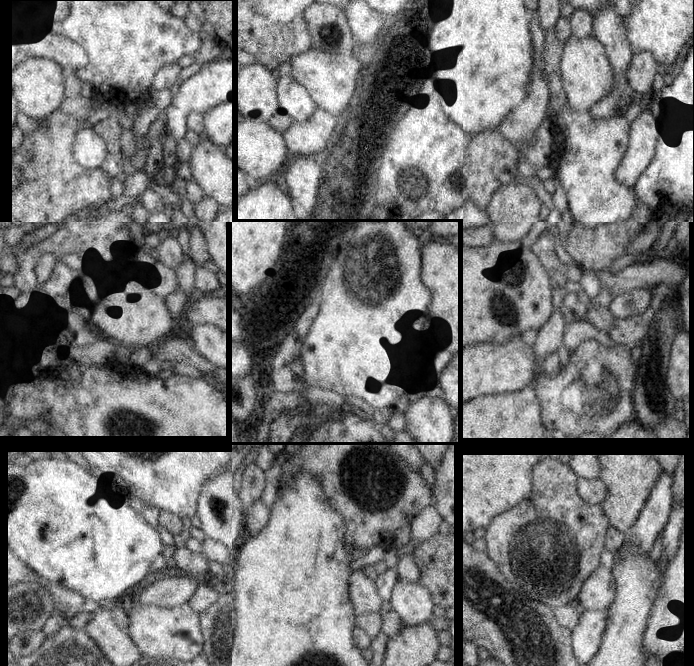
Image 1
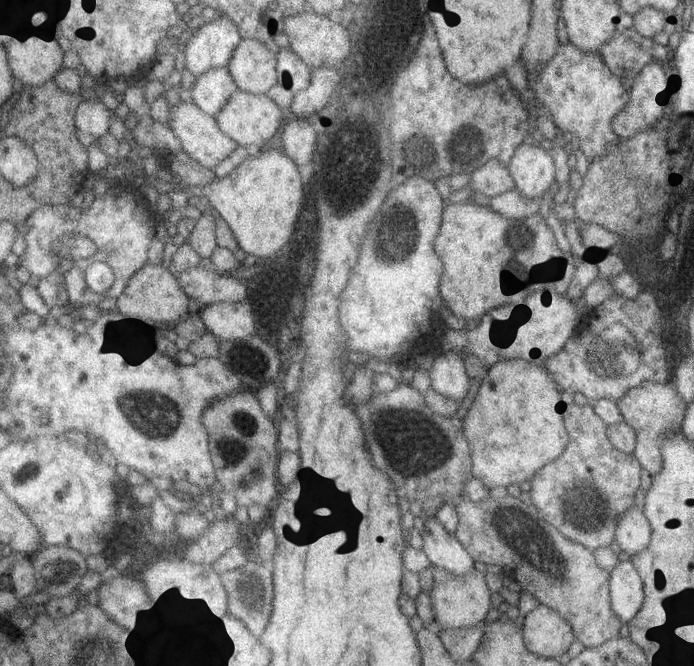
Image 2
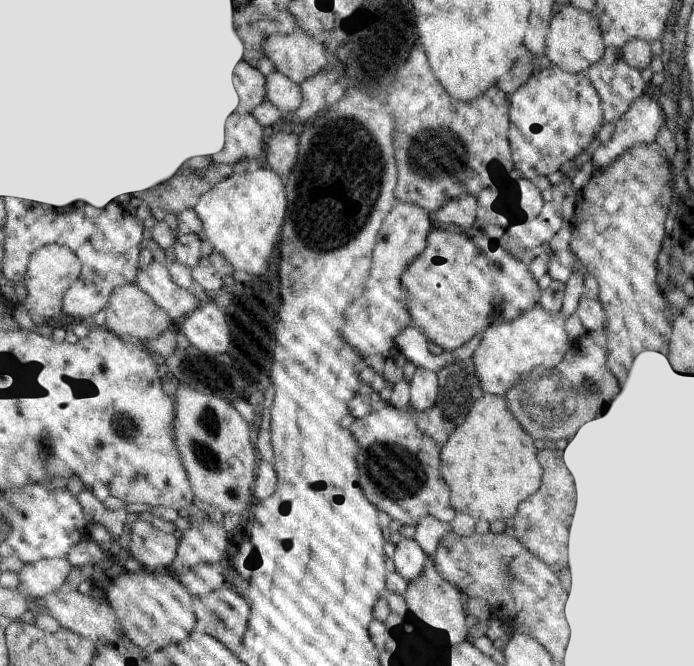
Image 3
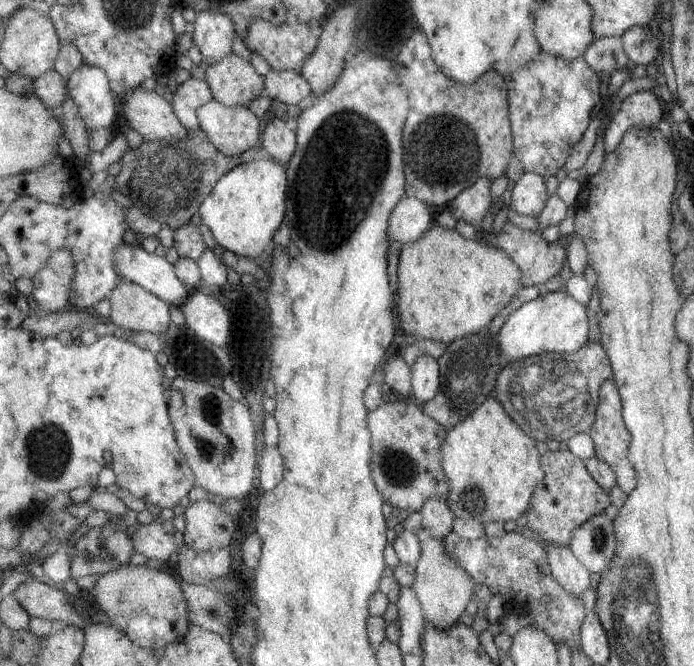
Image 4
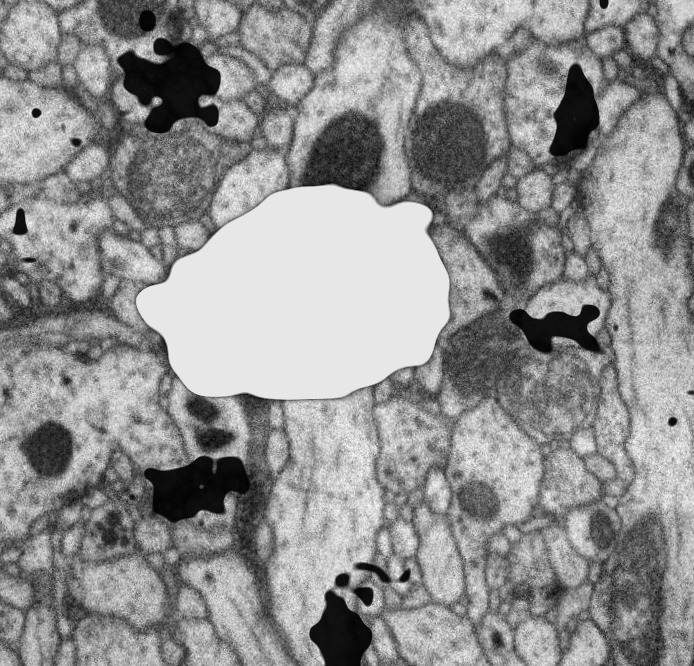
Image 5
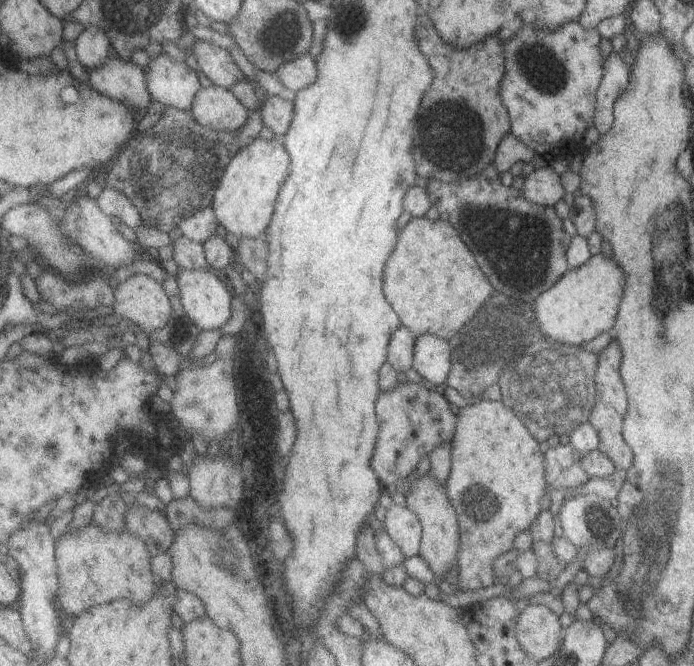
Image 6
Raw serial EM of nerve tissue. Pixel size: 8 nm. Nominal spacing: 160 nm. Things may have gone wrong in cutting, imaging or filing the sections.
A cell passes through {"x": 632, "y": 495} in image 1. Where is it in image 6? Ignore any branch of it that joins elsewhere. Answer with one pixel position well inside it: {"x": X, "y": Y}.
{"x": 607, "y": 415}

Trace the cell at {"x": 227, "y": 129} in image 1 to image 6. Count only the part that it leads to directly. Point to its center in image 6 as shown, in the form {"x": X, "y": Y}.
{"x": 173, "y": 83}

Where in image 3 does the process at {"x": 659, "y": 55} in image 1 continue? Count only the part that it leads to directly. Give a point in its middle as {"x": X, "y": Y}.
{"x": 635, "y": 1}

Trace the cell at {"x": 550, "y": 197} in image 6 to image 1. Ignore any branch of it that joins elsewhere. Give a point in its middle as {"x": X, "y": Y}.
{"x": 513, "y": 210}

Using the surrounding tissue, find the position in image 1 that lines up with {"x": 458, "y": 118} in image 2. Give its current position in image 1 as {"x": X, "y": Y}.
{"x": 453, "y": 149}

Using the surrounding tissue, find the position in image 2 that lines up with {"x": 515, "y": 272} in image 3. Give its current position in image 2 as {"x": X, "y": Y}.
{"x": 531, "y": 235}

